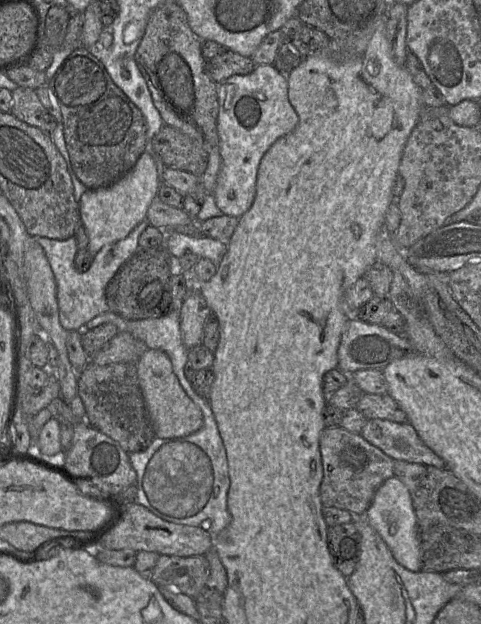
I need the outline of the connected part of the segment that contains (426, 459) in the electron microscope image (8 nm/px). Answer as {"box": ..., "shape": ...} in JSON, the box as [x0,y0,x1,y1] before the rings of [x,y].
{"box":[360,419,445,468],"shape":[[[367,419],[360,435],[393,460],[445,468],[445,461],[427,447],[414,427],[384,419]]]}

